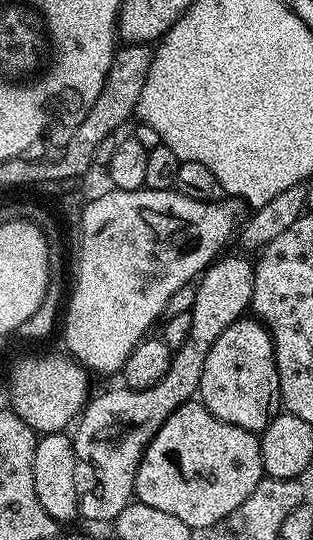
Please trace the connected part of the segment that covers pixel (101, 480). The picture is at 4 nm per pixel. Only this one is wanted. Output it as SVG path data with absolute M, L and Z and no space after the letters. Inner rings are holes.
M240 253L228 254L214 260L205 269L204 274L196 279L195 304L189 309L191 333L174 353L164 376L154 386L148 386L146 390L120 388L121 390L105 390L102 394L94 393L76 419L77 431L72 431L71 437L73 453L77 460L77 508L82 519L85 517L89 522L112 524L119 516L119 512L123 512L123 508L127 508L129 503L134 501L135 476L147 444L151 444L155 432L159 432L159 428L163 426L167 416L175 412L175 408L179 408L185 402L192 402L198 397L203 364L207 364L207 352L211 352L215 340L219 340L219 336L223 336L223 332L231 328L231 324L235 324L250 309L253 262L250 259L240 258L240 256L245 257Z

